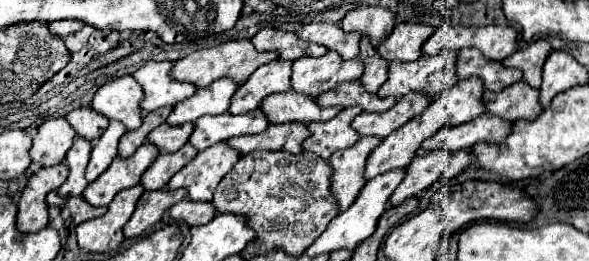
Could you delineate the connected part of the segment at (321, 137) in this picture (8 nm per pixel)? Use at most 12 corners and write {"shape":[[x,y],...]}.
{"shape":[[345,108],[329,122],[309,124],[303,152],[329,160],[351,148],[359,134],[349,126],[361,108]]}

